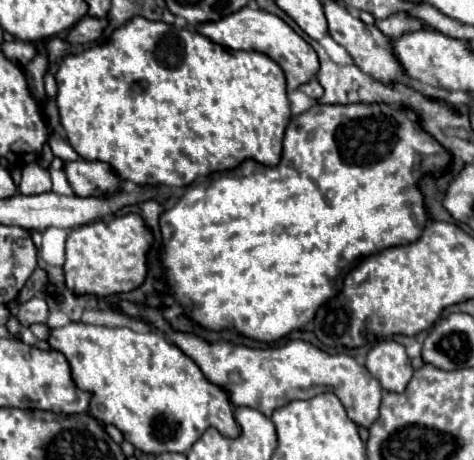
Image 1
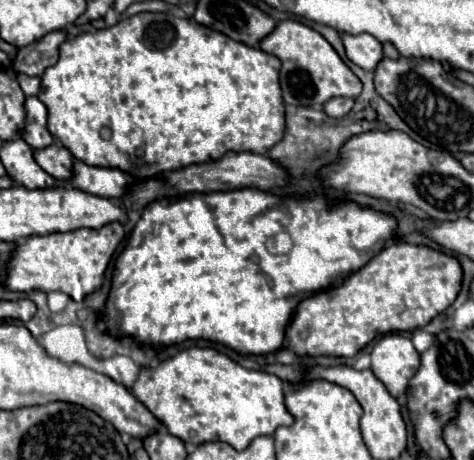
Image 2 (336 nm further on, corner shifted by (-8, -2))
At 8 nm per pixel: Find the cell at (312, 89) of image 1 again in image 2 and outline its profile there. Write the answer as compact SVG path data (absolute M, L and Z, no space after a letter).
M330 98L326 104L324 104L324 112L332 118L342 118L344 114L350 112L350 108L354 106L354 100L352 98Z

